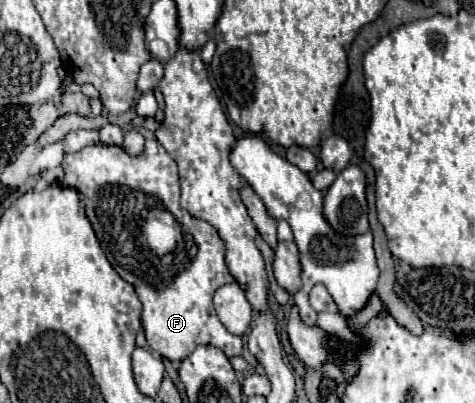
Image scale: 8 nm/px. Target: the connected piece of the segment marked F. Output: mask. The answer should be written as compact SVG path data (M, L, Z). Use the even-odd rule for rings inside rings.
M147 139L145 151L139 157L129 157L119 145L89 145L79 153L67 153L63 169L63 185L81 193L85 213L109 263L121 279L135 287L139 301L143 303L141 325L149 347L169 361L183 361L197 345L209 343L219 347L227 357L239 357L243 351L241 337L231 335L225 329L211 303L213 293L221 285L235 281L225 267L225 245L207 221L189 215L179 205L177 165L159 141ZM155 203L173 213L185 231L181 231L173 255L157 257L139 241L141 225Z

